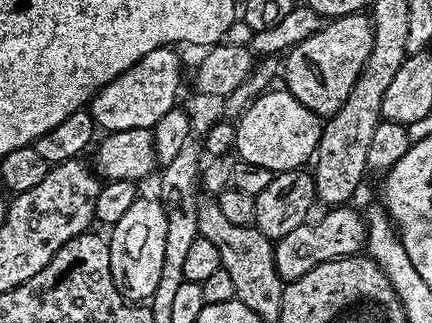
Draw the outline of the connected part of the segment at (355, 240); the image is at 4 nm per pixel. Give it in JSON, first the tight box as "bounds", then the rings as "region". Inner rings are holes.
{"bounds":[274,205,366,283],"region":[[[353,205],[335,206],[325,211],[323,218],[315,217],[300,228],[292,228],[288,236],[274,242],[274,259],[276,272],[283,283],[300,280],[312,268],[328,264],[337,258],[352,258],[361,255],[366,249],[366,220],[361,209],[353,210]],[[315,221],[315,222],[314,222]]]}

